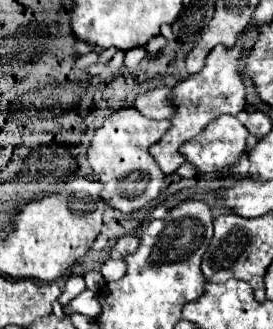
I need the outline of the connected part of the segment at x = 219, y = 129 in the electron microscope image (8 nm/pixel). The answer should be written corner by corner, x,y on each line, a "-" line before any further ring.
235,116
211,120
193,140
181,146
181,152
201,172
217,172
233,166
243,154
249,132

